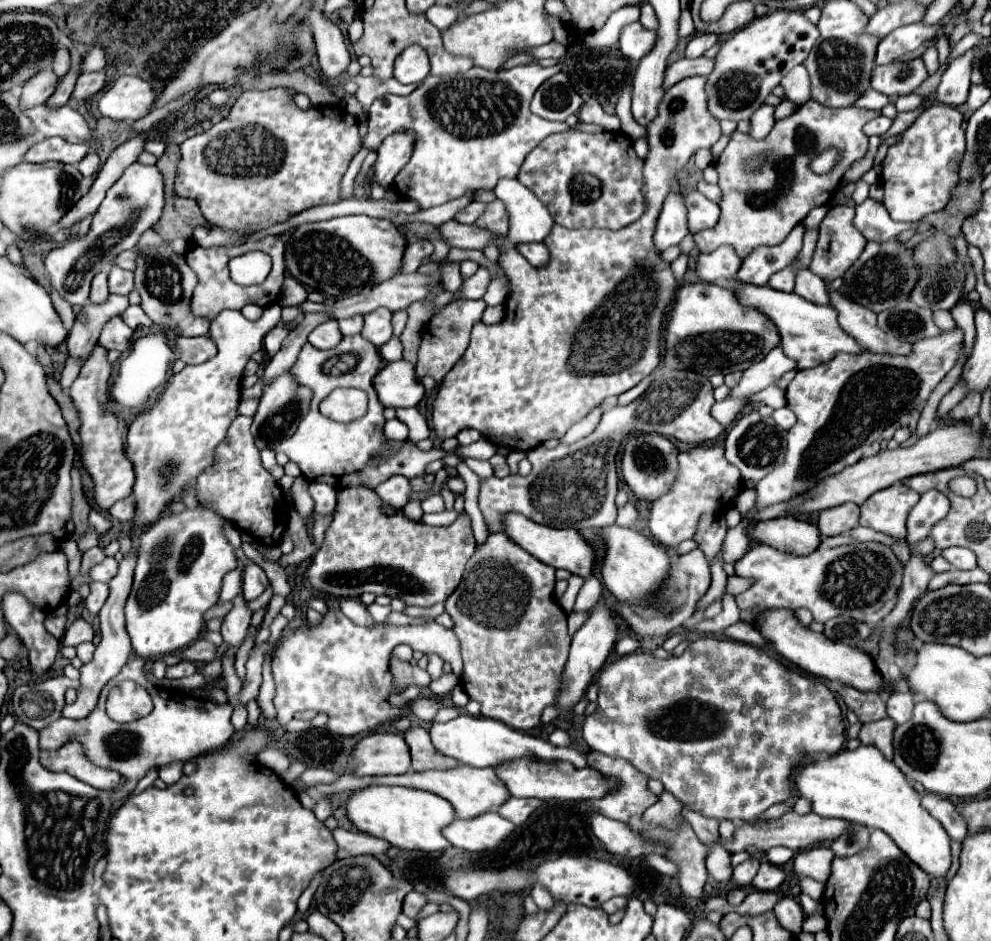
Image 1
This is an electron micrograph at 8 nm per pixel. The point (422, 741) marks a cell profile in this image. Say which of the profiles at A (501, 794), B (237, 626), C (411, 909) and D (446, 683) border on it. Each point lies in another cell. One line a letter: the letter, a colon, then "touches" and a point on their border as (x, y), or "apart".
A: touches (436, 769)
B: apart
C: apart
D: apart

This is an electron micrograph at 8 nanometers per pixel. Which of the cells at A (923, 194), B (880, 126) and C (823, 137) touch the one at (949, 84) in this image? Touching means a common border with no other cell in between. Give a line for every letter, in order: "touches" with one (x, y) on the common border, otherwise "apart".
A: touches (948, 105)
B: apart
C: apart

